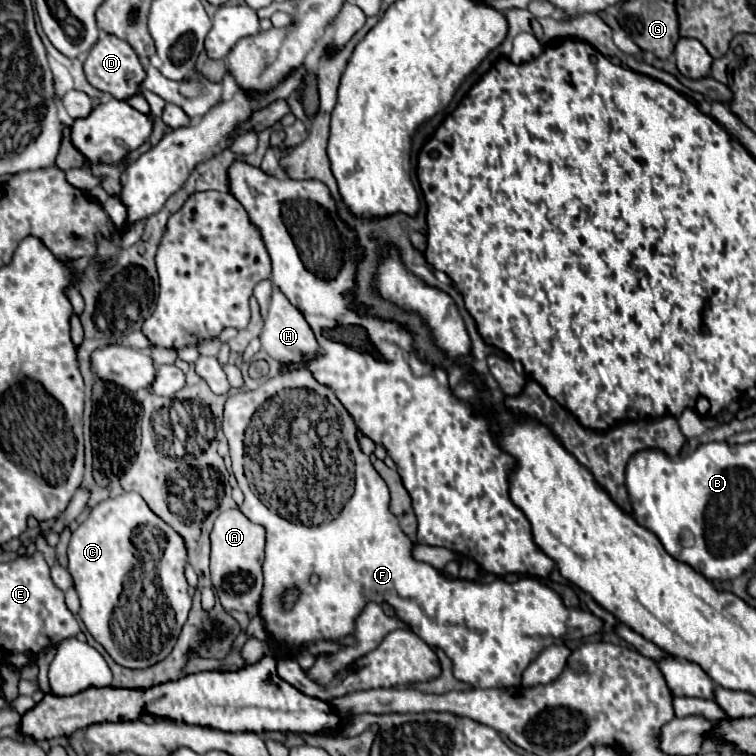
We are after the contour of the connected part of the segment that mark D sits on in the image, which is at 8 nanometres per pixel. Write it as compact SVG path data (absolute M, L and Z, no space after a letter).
M104 34L88 52L88 58L84 62L84 72L88 82L98 88L100 92L106 92L110 96L114 96L116 100L128 100L130 96L138 94L142 80L146 78L146 72L138 60L138 54L134 52L134 48L126 42L120 40L112 34Z

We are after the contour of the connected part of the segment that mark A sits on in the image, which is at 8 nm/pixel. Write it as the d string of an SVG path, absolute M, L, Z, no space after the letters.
M238 508L222 512L210 534L212 552L210 552L210 574L216 596L222 606L238 612L248 612L252 616L258 614L258 600L262 592L262 562L264 562L264 544L266 530L260 524L248 520Z

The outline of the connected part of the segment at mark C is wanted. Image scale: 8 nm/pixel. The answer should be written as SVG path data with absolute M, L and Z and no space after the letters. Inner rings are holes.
M124 492L116 498L102 500L72 532L68 546L68 570L80 596L80 618L94 640L100 642L120 666L148 668L170 654L192 608L192 598L188 594L188 582L184 576L186 564L188 556L182 536L178 536L174 528L154 514L138 492ZM140 524L158 526L168 536L168 546L160 558L158 572L154 572L154 568L136 568L130 572L138 562L130 536Z

